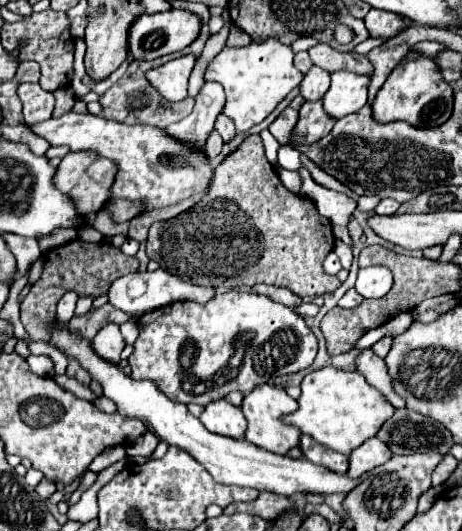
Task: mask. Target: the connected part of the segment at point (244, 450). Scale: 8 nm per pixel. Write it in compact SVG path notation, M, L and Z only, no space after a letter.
M53 321L49 325L49 335L51 343L59 351L63 351L69 359L77 359L79 365L91 375L91 379L101 385L103 397L111 399L117 405L119 415L149 423L165 443L177 445L179 449L193 455L193 459L197 459L221 485L253 487L259 491L271 491L277 495L291 497L295 493L349 493L359 483L359 479L349 479L347 475L331 473L329 469L315 465L307 459L291 459L287 455L277 455L253 447L253 443L247 443L245 439L227 439L223 435L215 435L207 431L203 423L197 417L193 417L183 403L173 403L171 399L167 399L167 395L159 391L157 383L151 383L149 379L137 381L131 375L127 375L119 365L95 355L91 341L83 339L79 331L69 331L69 327L57 327L57 323Z

